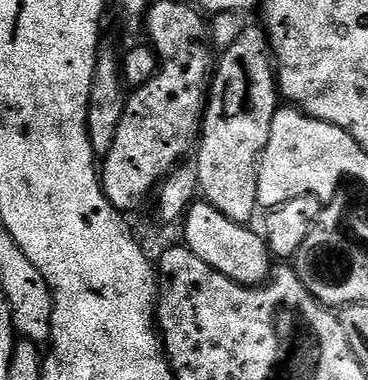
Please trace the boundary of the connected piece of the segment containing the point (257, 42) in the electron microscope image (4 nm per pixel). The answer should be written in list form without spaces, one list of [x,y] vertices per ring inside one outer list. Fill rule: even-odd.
[[[248,24],[241,36],[230,48],[222,52],[213,69],[209,86],[207,107],[203,115],[201,136],[197,142],[199,158],[193,161],[202,196],[221,215],[229,215],[229,219],[250,222],[259,204],[259,166],[263,160],[263,152],[269,143],[269,135],[273,127],[275,113],[281,108],[281,94],[277,80],[277,66],[273,56],[271,41],[267,37],[266,28]]]

